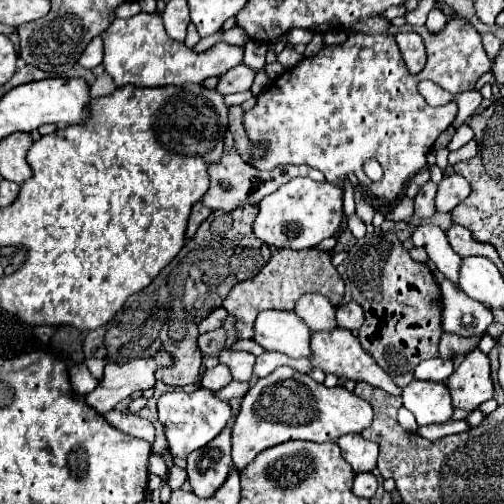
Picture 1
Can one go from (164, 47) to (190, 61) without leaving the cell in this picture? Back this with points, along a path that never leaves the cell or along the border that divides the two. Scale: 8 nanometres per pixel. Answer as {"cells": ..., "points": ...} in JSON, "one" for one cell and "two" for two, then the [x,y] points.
{"cells":"one","points":[[171,64]]}

